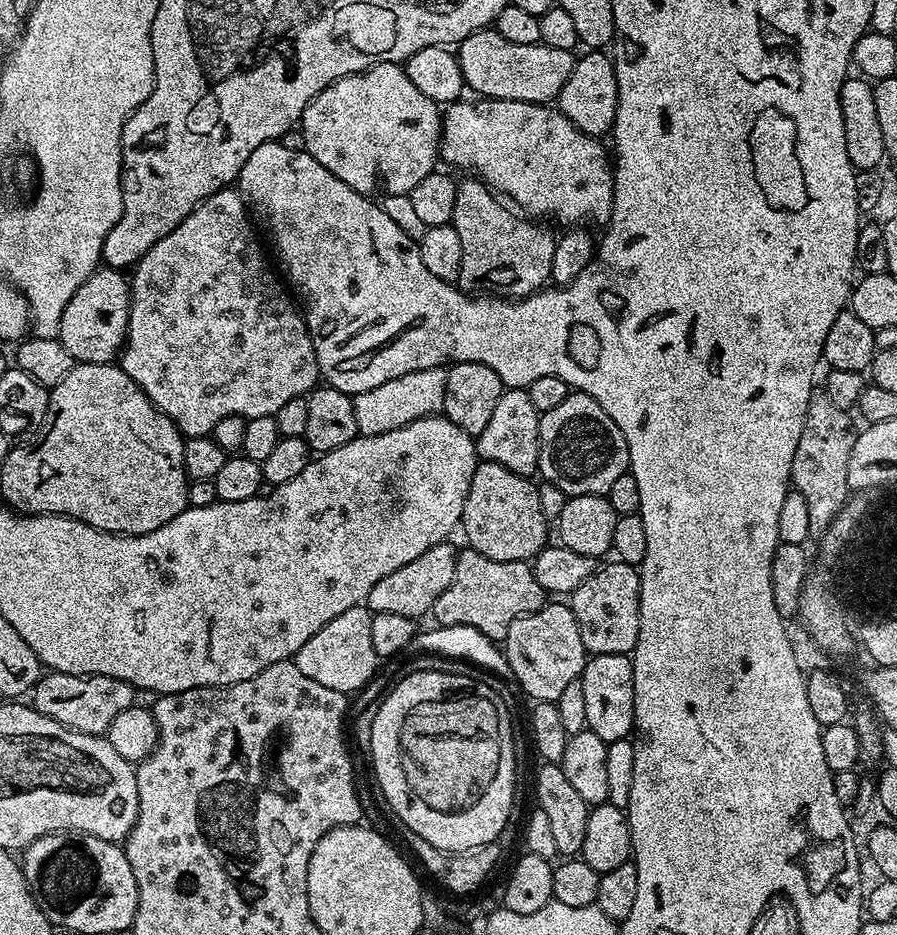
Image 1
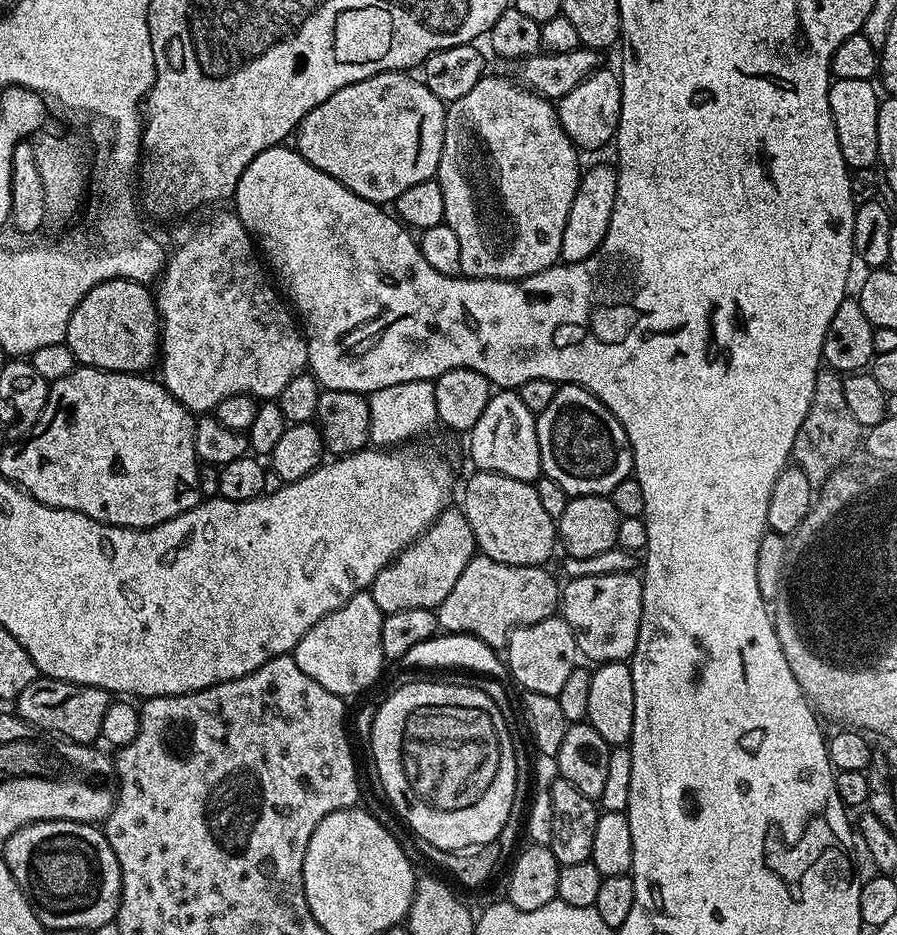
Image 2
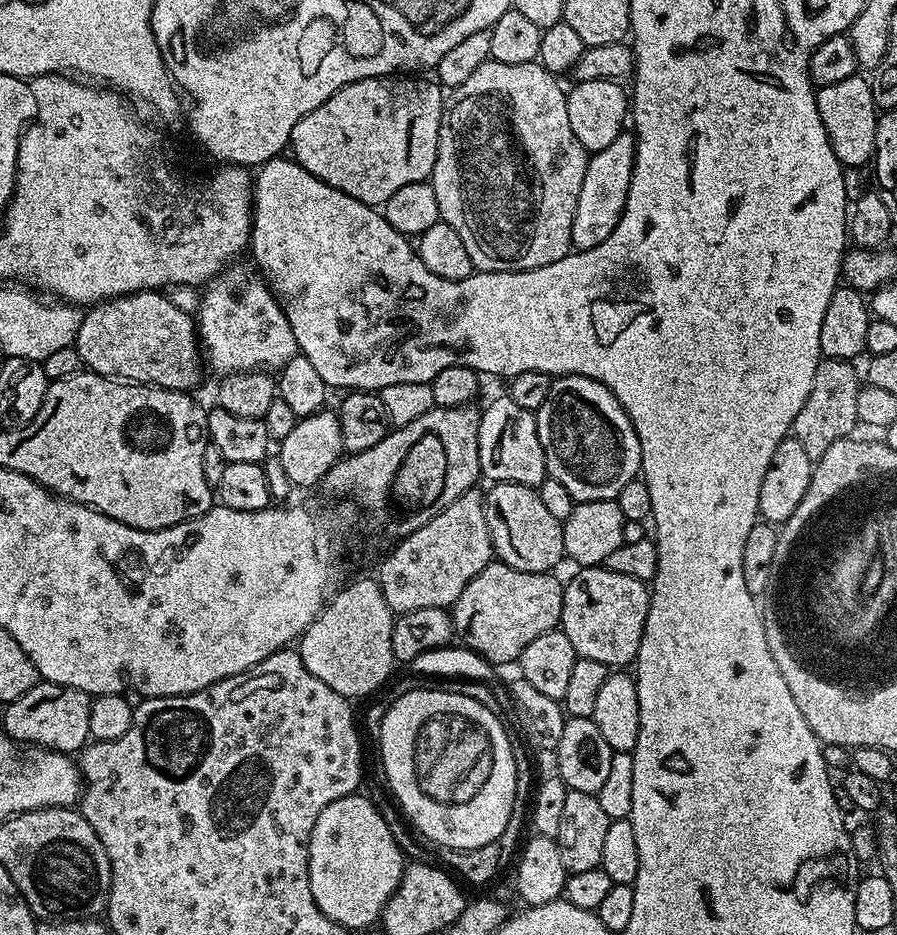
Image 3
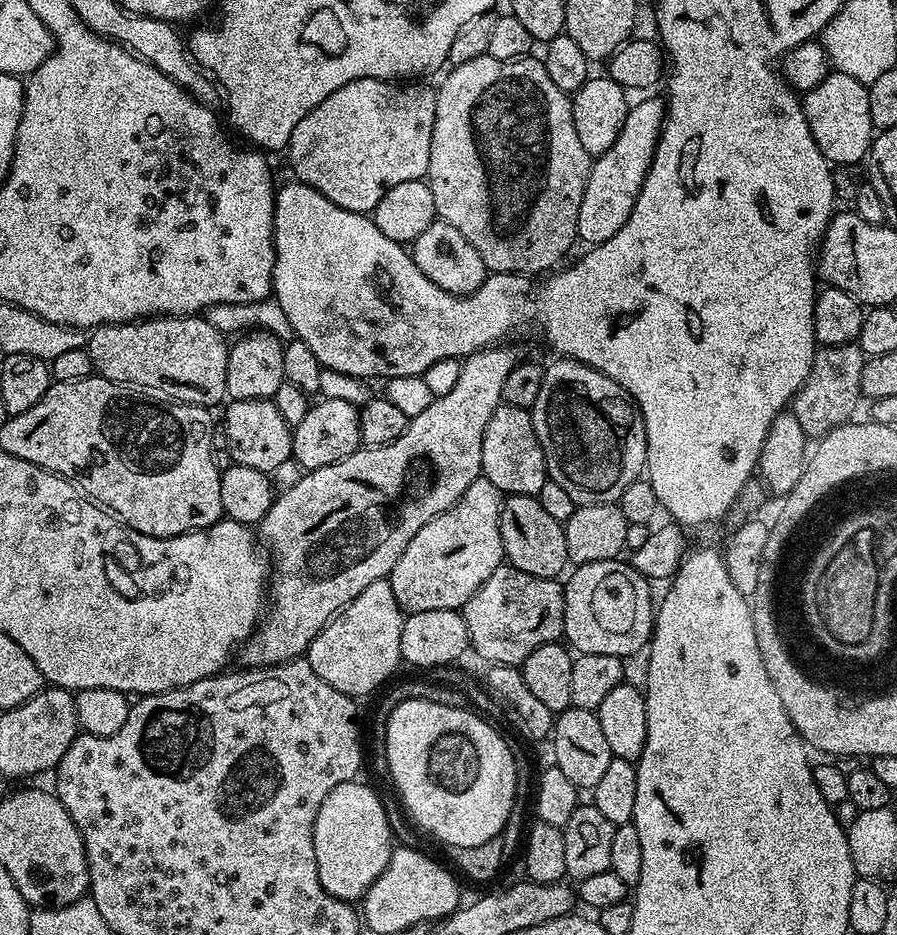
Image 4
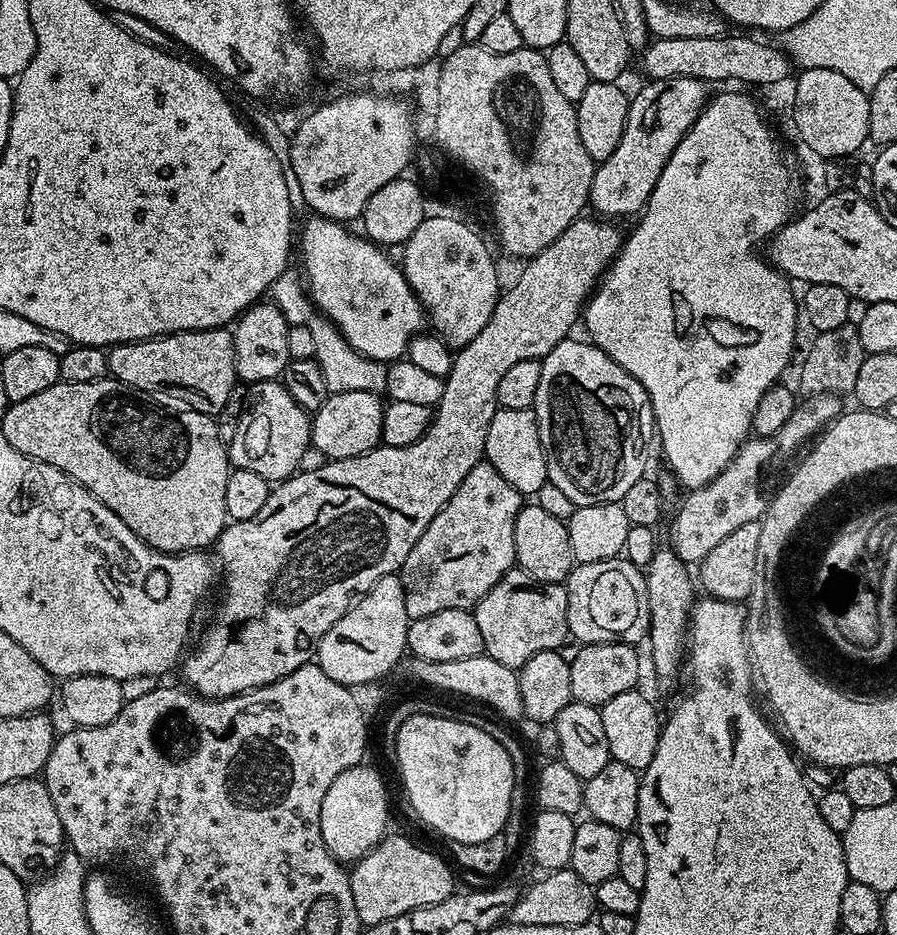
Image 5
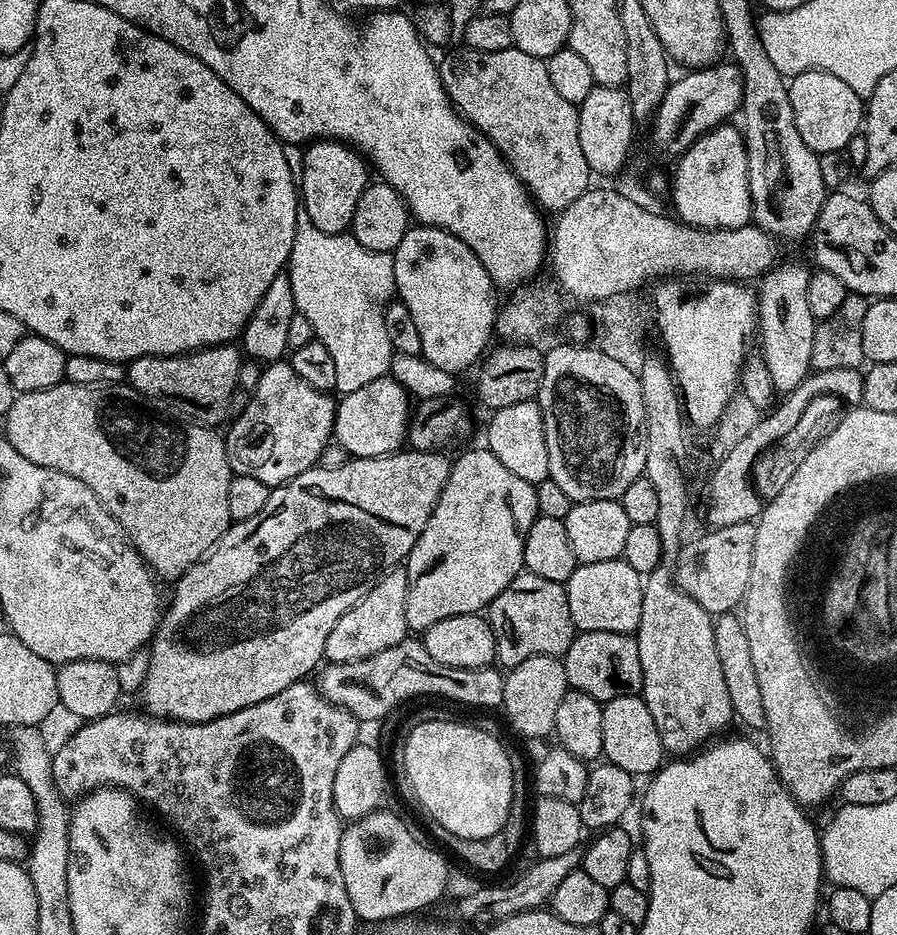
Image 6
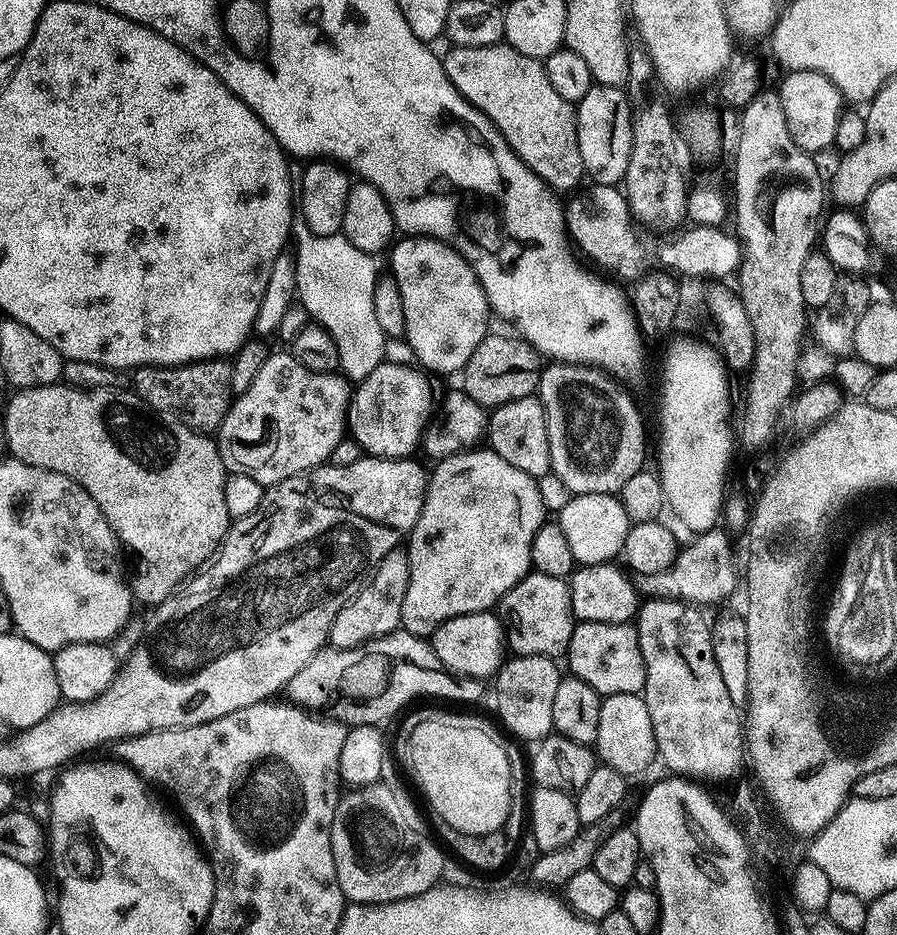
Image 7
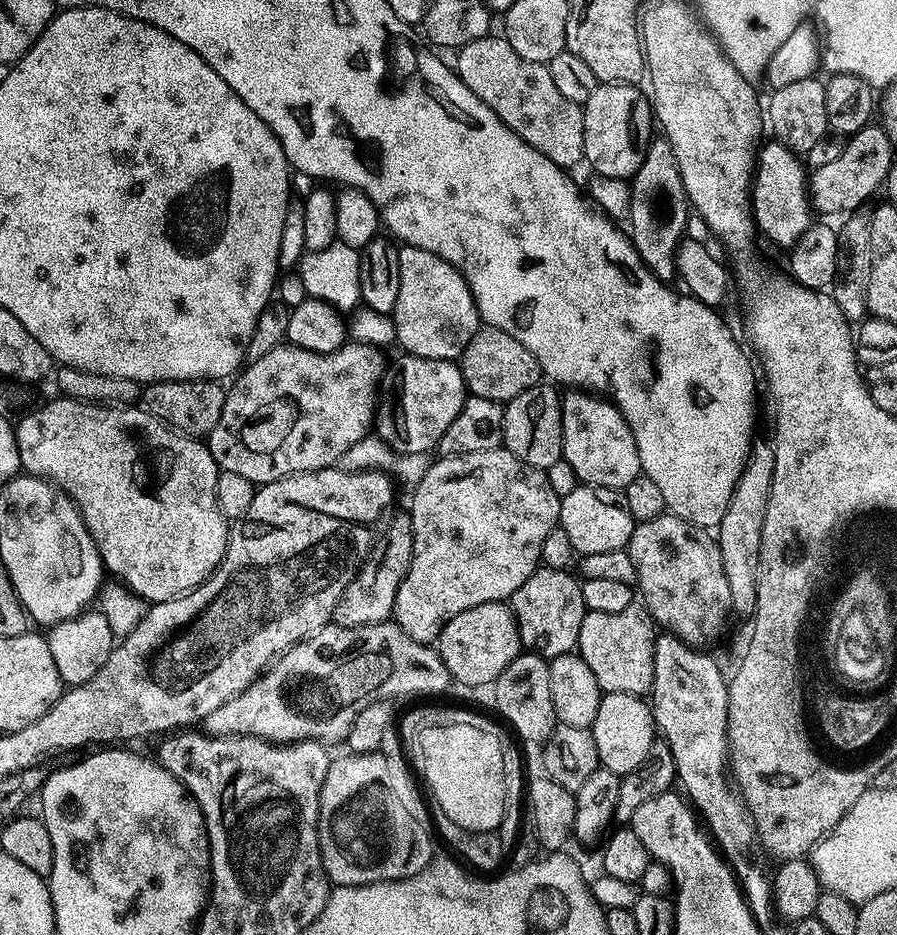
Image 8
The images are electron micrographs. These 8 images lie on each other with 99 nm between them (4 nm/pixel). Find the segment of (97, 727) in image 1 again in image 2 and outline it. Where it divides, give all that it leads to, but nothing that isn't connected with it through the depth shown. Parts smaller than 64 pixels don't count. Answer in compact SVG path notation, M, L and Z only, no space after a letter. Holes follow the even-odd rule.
M40 676L34 682L30 682L30 686L22 690L22 694L16 696L14 712L20 719L35 728L40 728L43 732L62 736L65 740L72 740L76 744L95 745L100 740L102 718L106 718L109 703L110 694L101 688Z

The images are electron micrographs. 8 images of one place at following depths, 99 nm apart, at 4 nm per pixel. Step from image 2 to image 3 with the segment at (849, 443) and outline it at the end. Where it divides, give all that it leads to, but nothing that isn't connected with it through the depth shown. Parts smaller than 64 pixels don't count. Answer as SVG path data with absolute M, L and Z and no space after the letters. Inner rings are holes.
M821 359L814 374L814 386L810 386L810 398L806 398L802 410L798 410L798 418L794 418L791 435L802 444L806 454L814 462L819 460L822 454L826 454L826 450L830 450L834 442L851 437L855 433L852 431L858 428L858 394L862 387L862 376L861 373L860 376L856 373L856 366L847 360Z

